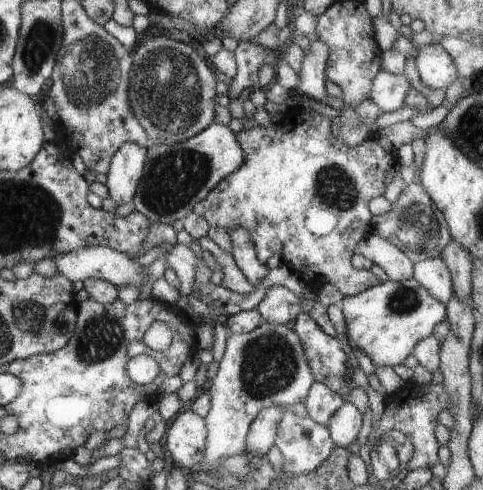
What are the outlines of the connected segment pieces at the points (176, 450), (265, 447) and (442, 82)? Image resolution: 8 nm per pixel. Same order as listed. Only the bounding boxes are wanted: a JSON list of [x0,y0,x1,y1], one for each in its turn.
[[165,407,209,470],[245,405,285,455],[414,43,457,88]]

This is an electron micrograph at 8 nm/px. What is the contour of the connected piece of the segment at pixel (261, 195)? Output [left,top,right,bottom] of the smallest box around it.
[193,111,398,295]

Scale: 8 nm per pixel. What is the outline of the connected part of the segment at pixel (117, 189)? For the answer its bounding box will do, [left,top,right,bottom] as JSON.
[106,143,148,206]

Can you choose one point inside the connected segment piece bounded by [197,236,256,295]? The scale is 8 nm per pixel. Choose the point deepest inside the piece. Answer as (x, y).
(233, 279)

